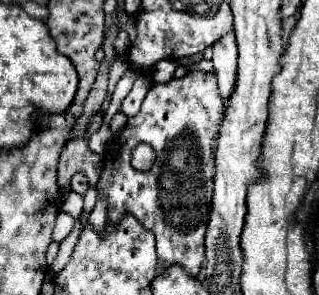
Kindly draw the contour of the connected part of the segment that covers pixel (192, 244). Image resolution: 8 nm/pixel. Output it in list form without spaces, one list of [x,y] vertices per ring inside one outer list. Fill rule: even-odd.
[[[189,71],[185,77],[173,77],[167,83],[155,83],[141,111],[127,119],[127,125],[121,133],[115,135],[115,141],[109,141],[109,147],[103,155],[103,173],[97,181],[99,193],[105,193],[109,199],[107,217],[111,223],[117,223],[123,213],[131,213],[145,229],[153,231],[156,239],[157,267],[161,273],[169,265],[177,263],[189,275],[197,275],[201,263],[205,259],[205,229],[211,215],[211,199],[213,199],[213,175],[215,175],[215,147],[223,121],[223,101],[217,93],[217,79],[213,73],[205,71]],[[147,143],[157,151],[157,161],[147,173],[133,169],[131,151],[139,145]]]

